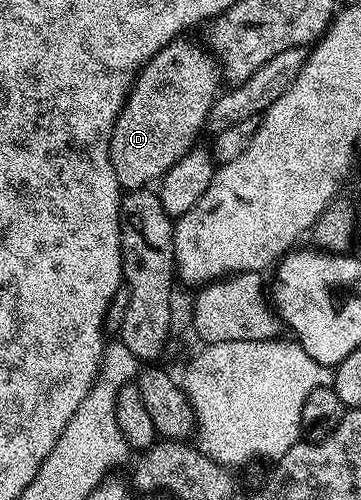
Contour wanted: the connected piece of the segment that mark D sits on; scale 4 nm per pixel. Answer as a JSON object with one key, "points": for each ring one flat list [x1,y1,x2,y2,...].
{"points":[[180,38,173,42,169,42,146,64,146,66,144,66,142,70,139,71,139,76,135,80,135,85,131,88,131,92,127,96,127,102,123,105,121,114,113,126,113,134,111,135,111,161,113,162,113,170,119,179,120,189,134,190,136,188,146,188,162,180,164,174,173,167,185,153,196,147,198,140,195,139,198,138,199,131,201,131,202,128,205,128,205,125,207,124,207,115,211,112,213,102,221,95,221,87,219,88,219,84,222,85,224,83,224,78,219,67,219,62,215,58,215,53,210,50,204,50,202,47,199,49,193,41,187,39,191,38]]}

